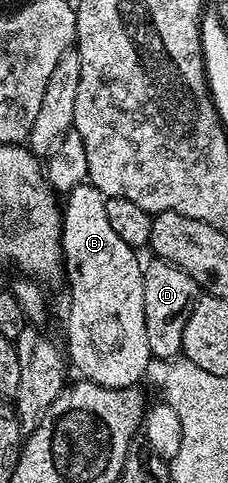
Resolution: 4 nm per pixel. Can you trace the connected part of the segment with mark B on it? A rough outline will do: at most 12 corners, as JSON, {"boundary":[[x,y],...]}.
{"boundary":[[91,183],[67,193],[67,358],[130,388],[152,356],[144,267]]}

